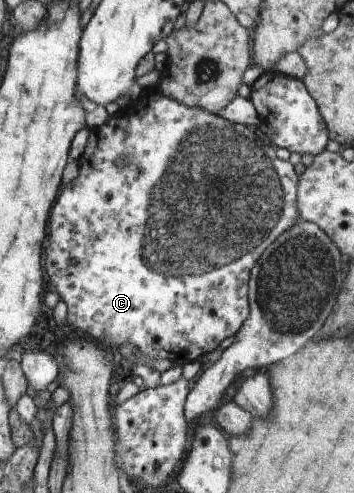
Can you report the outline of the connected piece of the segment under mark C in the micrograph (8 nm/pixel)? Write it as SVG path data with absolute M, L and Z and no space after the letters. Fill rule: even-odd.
M159 82L153 83L150 86L144 87L141 90L145 92L147 101L149 102L146 106L145 112L143 114L132 114L119 112L115 115L109 116L108 120L102 126L94 128L89 131L89 138L87 140L84 152L79 156L77 164L79 165L79 174L65 186L62 187L62 191L58 195L58 199L54 204L51 211L50 222L48 223L48 245L47 245L47 270L48 278L50 283L55 286L56 290L63 301L67 304L67 324L71 329L74 329L77 333L79 330L83 334L89 334L91 338L99 340L99 342L107 342L113 346L123 346L123 344L132 343L135 345L140 352L147 356L147 358L167 358L167 360L173 360L177 364L184 365L187 364L187 358L191 360L197 359L200 356L207 355L213 350L217 350L223 340L227 338L234 338L239 331L242 330L243 324L250 316L250 280L252 277L252 271L255 265L262 258L263 252L265 252L271 244L275 242L284 232L291 230L294 226L299 225L300 221L303 221L301 214L299 214L298 207L298 184L299 175L295 172L295 166L291 164L288 160L283 160L279 156L279 147L268 138L268 135L264 135L263 132L257 130L255 126L247 126L245 124L239 124L223 118L219 113L215 114L205 108L197 106L189 106L189 104L183 104L169 96L162 94L160 90ZM175 344L181 344L183 350L175 352Z

